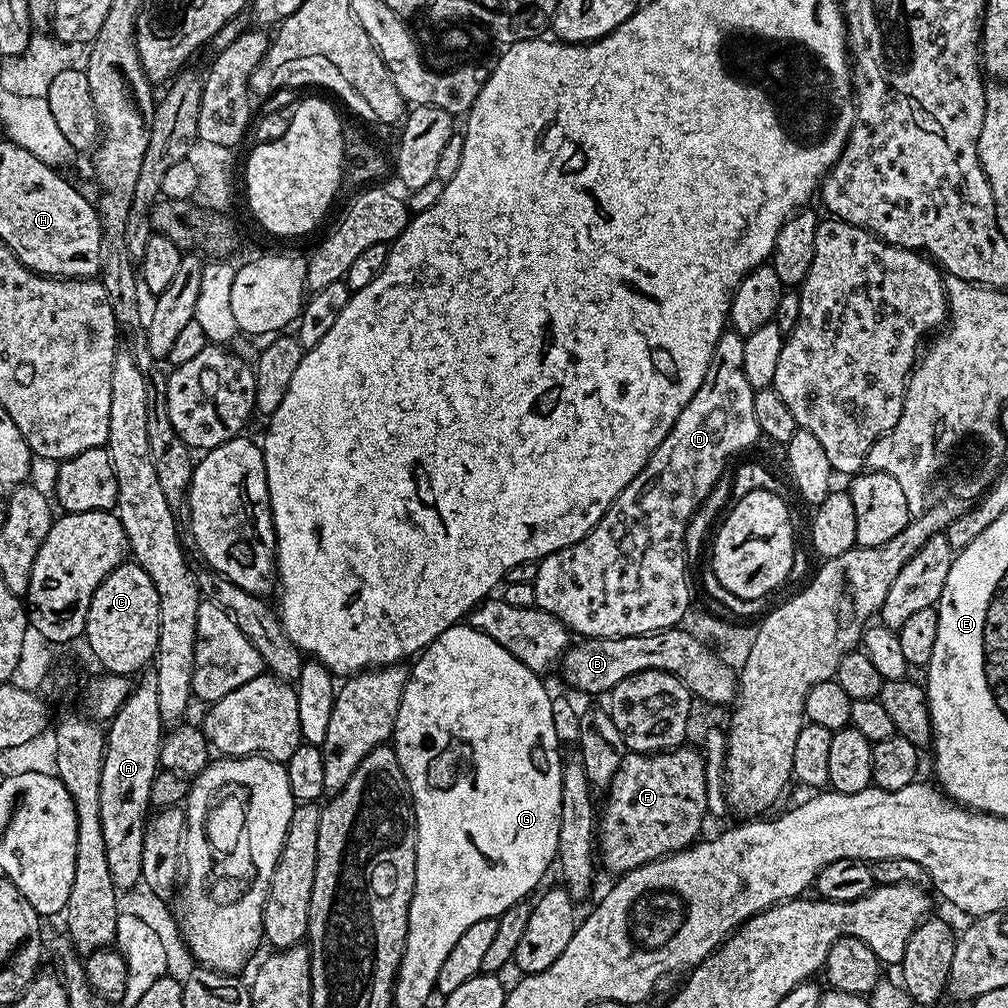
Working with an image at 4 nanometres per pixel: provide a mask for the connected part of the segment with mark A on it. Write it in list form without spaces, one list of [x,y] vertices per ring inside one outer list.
[[[148,674],[128,693],[118,714],[112,717],[106,728],[100,821],[102,842],[106,842],[106,862],[110,862],[110,878],[114,878],[120,890],[133,889],[141,883],[144,825],[150,812],[150,786],[160,768],[161,739],[156,677]]]

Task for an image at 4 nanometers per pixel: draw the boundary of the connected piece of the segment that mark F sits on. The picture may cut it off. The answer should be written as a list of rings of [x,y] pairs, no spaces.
[[[688,747],[670,748],[666,752],[628,752],[622,764],[618,766],[612,783],[606,789],[608,797],[604,800],[604,813],[601,811],[598,816],[598,852],[601,857],[604,855],[604,864],[610,871],[616,872],[615,874],[623,874],[643,864],[649,864],[651,860],[662,860],[666,856],[671,856],[674,852],[681,852],[683,848],[688,847],[701,835],[699,832],[700,827],[704,824],[704,816],[707,817],[709,815],[706,770],[704,769],[704,757],[701,749],[699,747]]]

